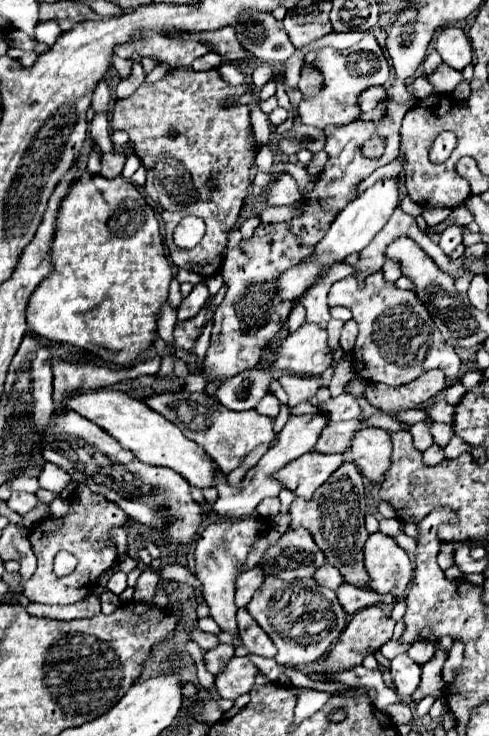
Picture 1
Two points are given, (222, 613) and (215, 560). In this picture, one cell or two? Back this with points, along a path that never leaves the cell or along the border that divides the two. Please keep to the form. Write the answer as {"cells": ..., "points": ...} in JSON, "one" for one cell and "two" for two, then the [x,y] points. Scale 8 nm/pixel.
{"cells":"one","points":[[218,587]]}

